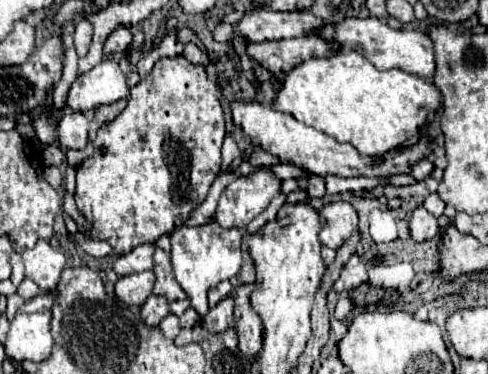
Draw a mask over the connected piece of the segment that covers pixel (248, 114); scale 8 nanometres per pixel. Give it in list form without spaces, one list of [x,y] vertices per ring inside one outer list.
[[[233,102],[231,104],[233,124],[243,128],[243,134],[251,138],[253,146],[263,148],[265,152],[279,158],[281,164],[293,164],[301,170],[307,170],[317,176],[393,176],[401,172],[409,172],[409,166],[421,158],[427,158],[431,154],[427,140],[417,142],[411,148],[405,150],[391,150],[383,156],[359,156],[357,150],[351,144],[339,144],[331,136],[317,132],[303,122],[297,122],[291,114],[275,112],[269,106],[261,106],[259,102]]]

